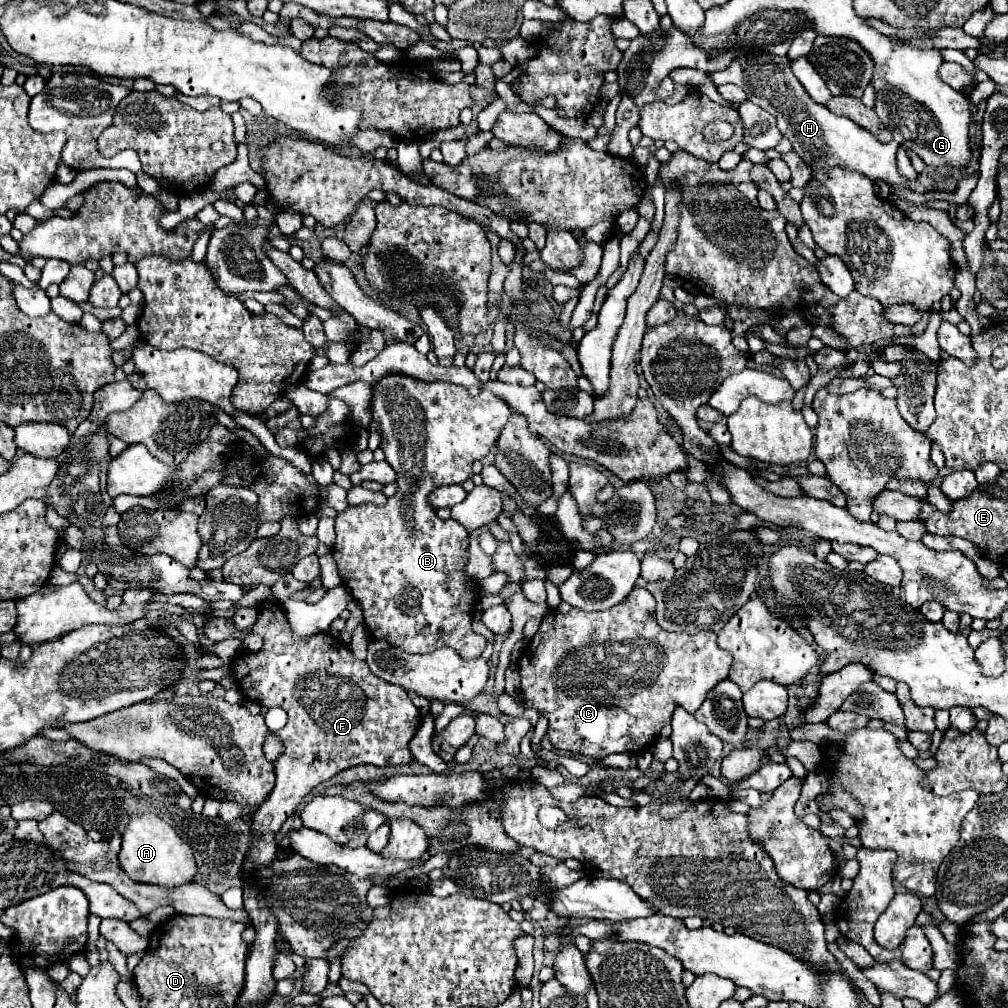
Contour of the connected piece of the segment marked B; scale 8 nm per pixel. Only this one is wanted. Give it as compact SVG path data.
M387 374L373 384L371 414L373 418L369 432L381 434L379 448L385 452L385 460L391 464L391 468L397 470L399 492L391 496L387 504L349 506L335 518L337 542L333 548L333 558L337 562L339 576L359 602L364 624L372 638L387 640L389 644L411 654L427 654L449 646L461 658L473 660L481 656L487 640L471 630L471 612L479 602L481 592L477 582L465 574L465 564L469 560L469 532L452 518L437 518L427 498L437 486L461 484L471 478L471 464L491 452L503 426L507 424L511 410L495 394L489 394L489 390L481 390L479 396L471 398L467 388L457 384L441 380L423 382L405 374Z

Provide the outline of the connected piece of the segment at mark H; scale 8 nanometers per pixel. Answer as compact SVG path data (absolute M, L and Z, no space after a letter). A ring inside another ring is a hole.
M773 54L737 58L733 64L729 64L725 72L709 74L709 80L715 86L729 84L729 82L741 86L753 104L773 114L777 120L777 128L793 144L793 150L801 156L801 160L813 168L813 172L839 166L845 170L857 170L873 182L883 180L889 186L909 188L909 182L899 174L897 162L895 162L895 152L899 144L879 142L865 128L857 126L849 118L833 114L831 110L827 110L825 106L809 98L801 82L797 82L795 74L789 70L789 58L779 58Z

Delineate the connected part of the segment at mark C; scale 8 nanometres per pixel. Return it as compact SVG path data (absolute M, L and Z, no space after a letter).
M635 588L621 604L609 610L585 612L571 608L567 614L547 614L519 658L519 676L525 706L539 710L549 720L547 736L553 748L601 760L615 752L643 754L649 750L659 730L669 724L675 706L683 706L693 714L705 694L721 678L727 678L729 666L731 654L717 646L715 632L665 632L655 620L655 598L645 588Z

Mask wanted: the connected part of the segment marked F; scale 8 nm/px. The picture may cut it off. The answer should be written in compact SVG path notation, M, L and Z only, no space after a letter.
M263 602L261 608L257 608L257 622L249 630L235 628L233 620L209 620L207 626L203 626L203 634L213 642L229 636L239 640L245 640L249 634L261 636L261 650L239 652L231 662L233 678L249 700L267 708L279 706L289 716L287 724L275 732L283 744L283 754L273 762L277 784L253 814L253 840L243 866L243 874L249 876L257 868L273 862L277 854L275 834L315 786L359 764L409 764L409 740L417 732L421 716L403 688L377 680L367 662L357 660L349 646L329 632L305 638L293 634L277 602Z

